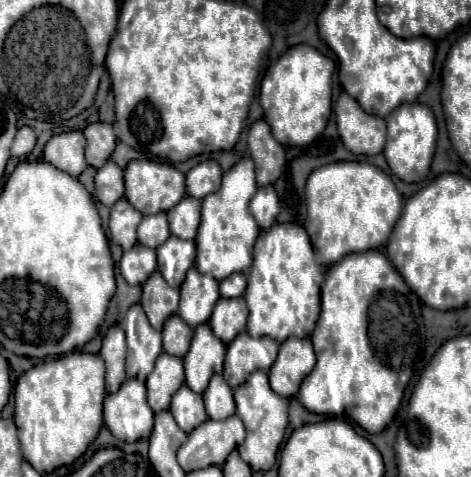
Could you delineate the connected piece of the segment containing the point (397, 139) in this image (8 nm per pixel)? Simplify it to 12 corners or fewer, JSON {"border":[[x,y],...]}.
{"border":[[420,102],[390,116],[384,156],[404,182],[428,176],[434,112]]}

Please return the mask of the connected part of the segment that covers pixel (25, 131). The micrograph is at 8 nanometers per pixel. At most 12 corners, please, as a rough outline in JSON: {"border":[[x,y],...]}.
{"border":[[22,126],[12,142],[14,158],[24,158],[36,144],[34,128]]}

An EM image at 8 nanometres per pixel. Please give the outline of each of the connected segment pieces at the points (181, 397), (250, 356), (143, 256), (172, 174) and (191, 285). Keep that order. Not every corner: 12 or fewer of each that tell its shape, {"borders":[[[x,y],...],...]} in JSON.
{"borders":[[[186,384],[172,398],[170,412],[192,432],[208,420],[202,394]],[[246,332],[228,344],[224,378],[232,388],[268,372],[280,344]],[[136,244],[122,254],[128,284],[144,284],[156,270],[156,252]],[[132,160],[126,200],[142,214],[168,212],[186,196],[170,164]],[[196,268],[180,288],[178,316],[192,328],[208,322],[218,282]]]}

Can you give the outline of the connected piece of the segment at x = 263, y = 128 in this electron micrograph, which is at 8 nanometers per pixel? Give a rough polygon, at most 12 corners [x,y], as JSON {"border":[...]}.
{"border":[[266,120],[250,126],[248,152],[258,186],[274,184],[286,166],[284,146]]}

